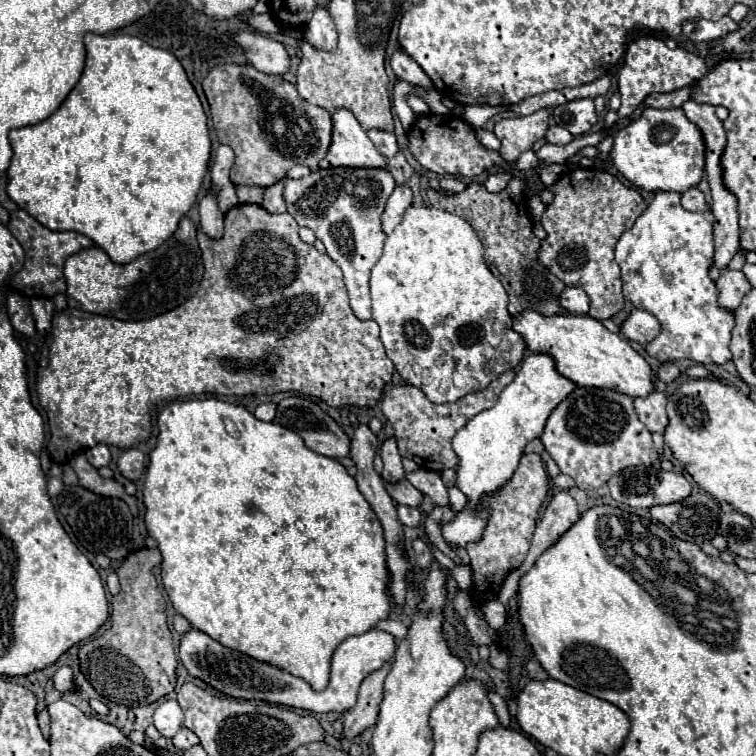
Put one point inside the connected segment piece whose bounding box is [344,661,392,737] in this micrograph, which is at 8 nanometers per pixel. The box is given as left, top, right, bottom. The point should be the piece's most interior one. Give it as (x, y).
(363, 714)

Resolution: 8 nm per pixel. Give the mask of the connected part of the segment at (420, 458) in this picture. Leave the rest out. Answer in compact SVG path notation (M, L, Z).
M506 371L502 373L498 379L494 379L486 389L476 391L476 393L468 393L464 397L460 397L454 403L444 403L444 405L436 405L432 401L428 401L428 397L424 397L424 393L420 389L416 389L414 385L396 385L392 387L382 401L382 413L386 415L386 419L392 423L396 439L398 439L398 449L402 457L414 459L418 467L426 469L426 471L442 471L446 467L454 469L458 459L456 453L450 447L452 437L458 433L458 429L462 429L476 413L490 409L496 401L500 391L514 379L514 371Z

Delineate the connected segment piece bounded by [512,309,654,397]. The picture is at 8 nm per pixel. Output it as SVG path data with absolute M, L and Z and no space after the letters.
M526 309L512 317L512 329L522 335L532 353L548 353L560 375L580 387L614 389L630 397L642 397L654 391L654 373L640 353L616 333L610 333L600 321L588 315L552 315L544 317L534 309Z

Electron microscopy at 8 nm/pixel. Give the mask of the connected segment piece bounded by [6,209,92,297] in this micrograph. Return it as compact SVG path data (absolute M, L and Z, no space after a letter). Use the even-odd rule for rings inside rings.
M16 209L10 213L10 221L8 221L8 231L18 239L18 243L22 245L22 249L26 251L26 261L24 267L12 277L10 285L14 291L24 293L28 297L54 297L56 293L64 293L66 291L66 283L62 277L62 267L66 257L78 253L80 249L92 247L92 241L76 231L50 231L46 227L42 227L32 215L28 215L22 209Z

